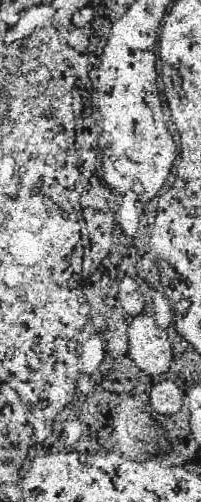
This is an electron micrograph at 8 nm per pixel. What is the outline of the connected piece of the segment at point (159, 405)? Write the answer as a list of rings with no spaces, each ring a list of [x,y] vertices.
[[[163,380],[155,384],[149,398],[151,398],[151,408],[159,414],[171,416],[181,408],[181,394],[173,380]]]

